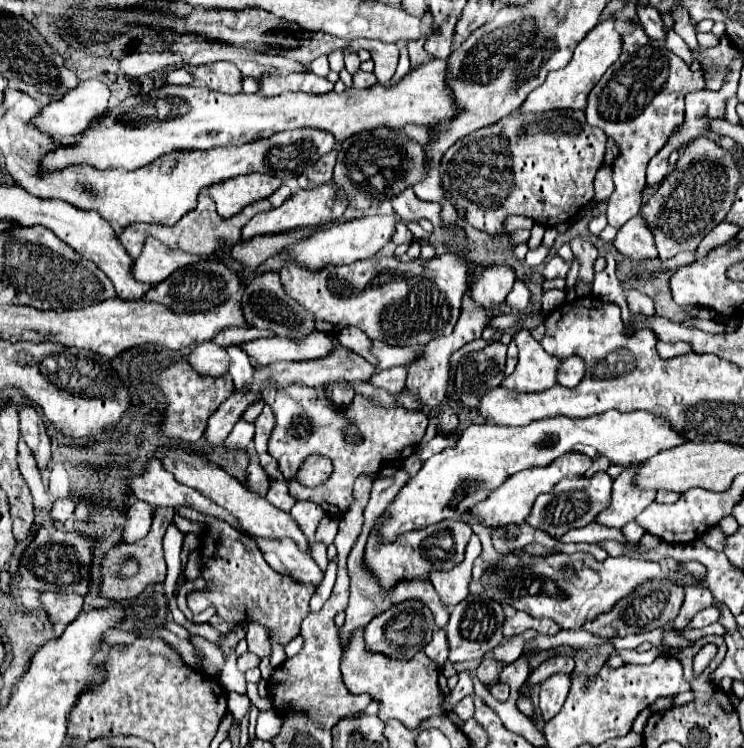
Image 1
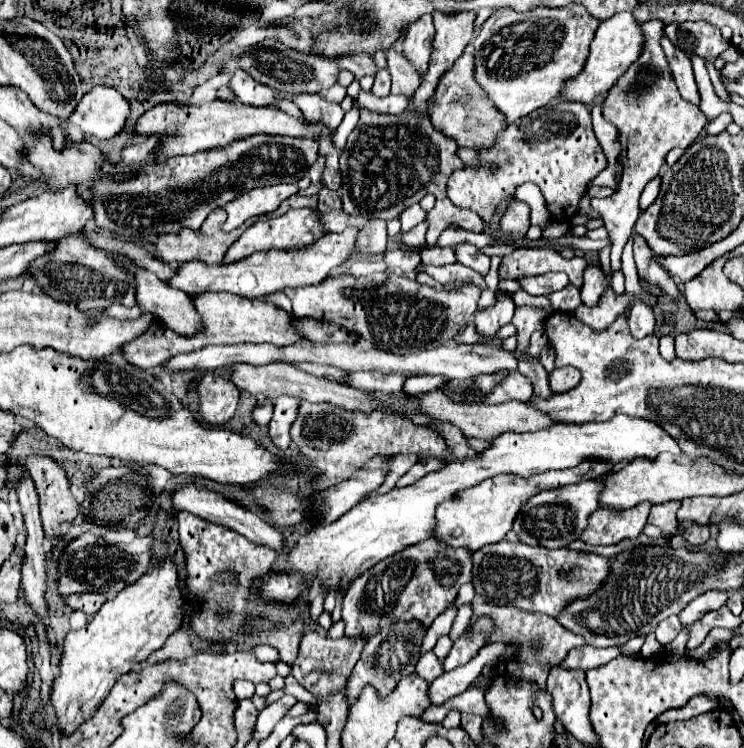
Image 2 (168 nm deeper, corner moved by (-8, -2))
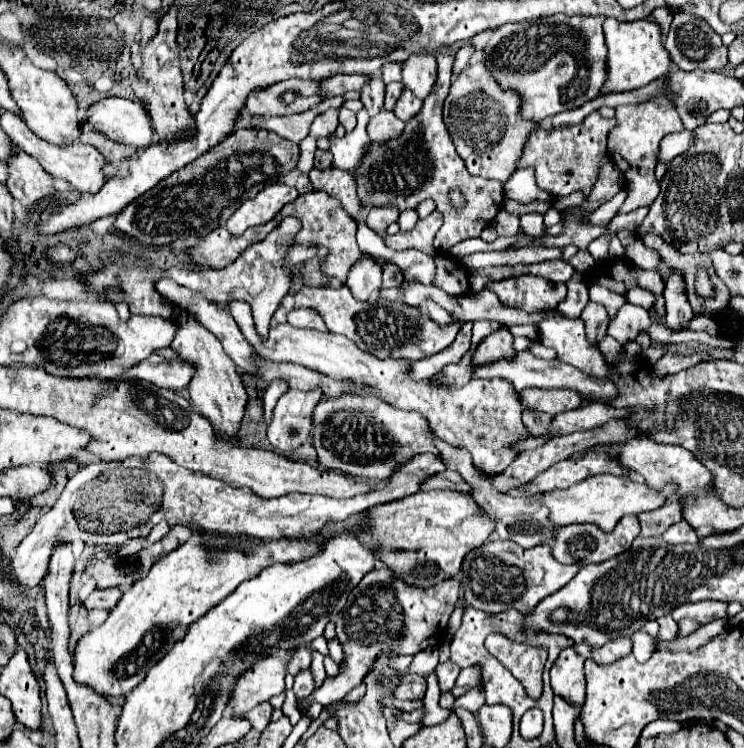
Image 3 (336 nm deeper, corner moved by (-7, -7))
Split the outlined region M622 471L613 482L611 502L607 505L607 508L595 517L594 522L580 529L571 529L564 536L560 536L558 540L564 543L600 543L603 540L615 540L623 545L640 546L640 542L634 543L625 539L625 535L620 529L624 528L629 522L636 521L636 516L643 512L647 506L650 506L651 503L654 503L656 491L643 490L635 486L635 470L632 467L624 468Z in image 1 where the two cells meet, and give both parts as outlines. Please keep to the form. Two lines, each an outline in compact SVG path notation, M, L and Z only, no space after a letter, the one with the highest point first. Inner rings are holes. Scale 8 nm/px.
M624 468L614 480L611 502L595 517L595 523L607 528L621 529L638 516L647 506L654 503L656 491L643 490L635 486L635 470Z
M594 522L580 529L571 529L558 539L564 543L600 543L603 540L615 540L623 545L640 546L640 542L634 543L625 539L622 530L600 526Z

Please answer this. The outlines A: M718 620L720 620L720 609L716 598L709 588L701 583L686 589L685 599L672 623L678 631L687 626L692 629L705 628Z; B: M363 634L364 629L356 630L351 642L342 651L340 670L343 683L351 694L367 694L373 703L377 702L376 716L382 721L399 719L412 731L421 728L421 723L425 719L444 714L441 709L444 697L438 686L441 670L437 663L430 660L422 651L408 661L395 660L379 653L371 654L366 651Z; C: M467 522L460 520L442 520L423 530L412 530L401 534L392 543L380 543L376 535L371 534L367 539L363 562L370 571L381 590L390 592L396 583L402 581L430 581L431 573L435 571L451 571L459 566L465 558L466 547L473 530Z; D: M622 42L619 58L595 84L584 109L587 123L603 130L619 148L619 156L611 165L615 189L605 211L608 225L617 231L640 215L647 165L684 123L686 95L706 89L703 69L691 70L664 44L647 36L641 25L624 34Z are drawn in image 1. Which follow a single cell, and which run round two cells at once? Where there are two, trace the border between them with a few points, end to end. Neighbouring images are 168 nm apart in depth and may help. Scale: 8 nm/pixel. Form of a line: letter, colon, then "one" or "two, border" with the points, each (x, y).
A: two, border (716, 603), (714, 602), (701, 609), (688, 622), (688, 625)
B: one
C: one
D: one

